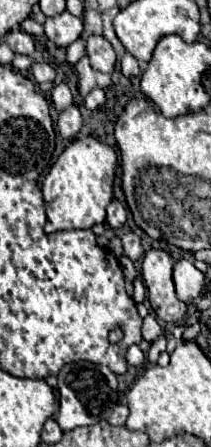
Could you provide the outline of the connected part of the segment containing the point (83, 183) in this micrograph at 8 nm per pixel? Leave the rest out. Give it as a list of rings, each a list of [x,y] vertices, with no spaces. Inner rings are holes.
[[[83,137],[71,141],[41,183],[43,203],[47,211],[45,233],[63,229],[91,229],[97,223],[105,223],[105,207],[113,199],[115,163],[115,151],[99,139]]]

